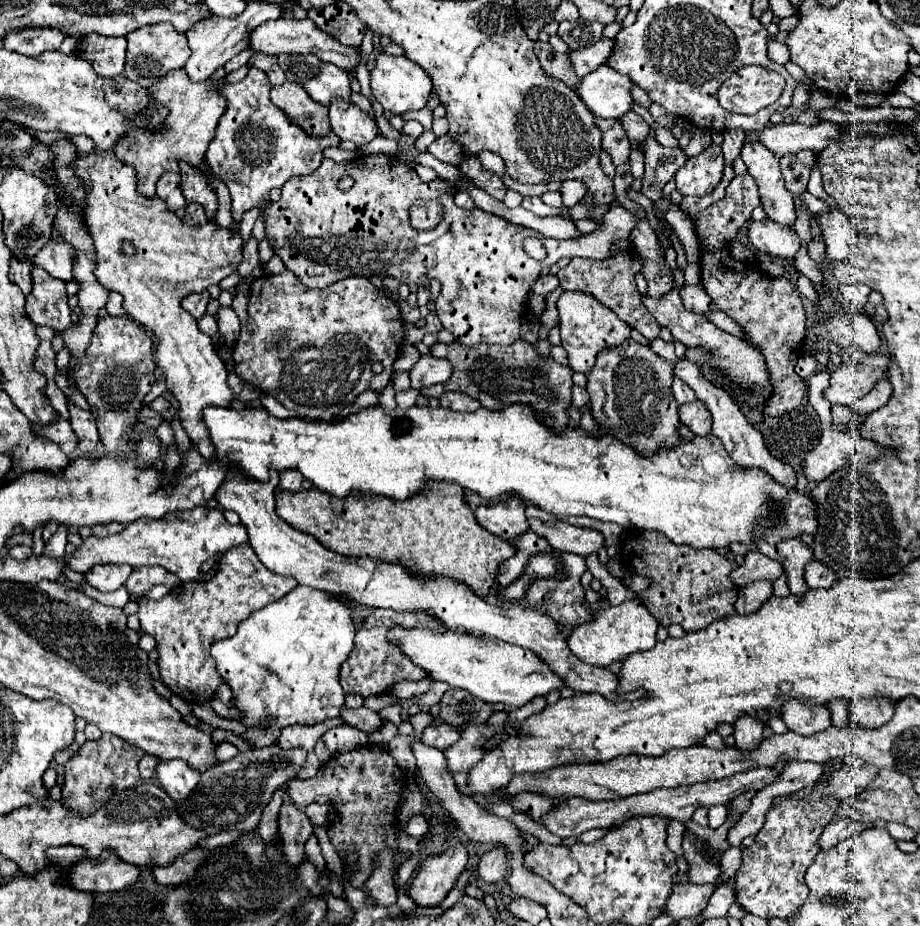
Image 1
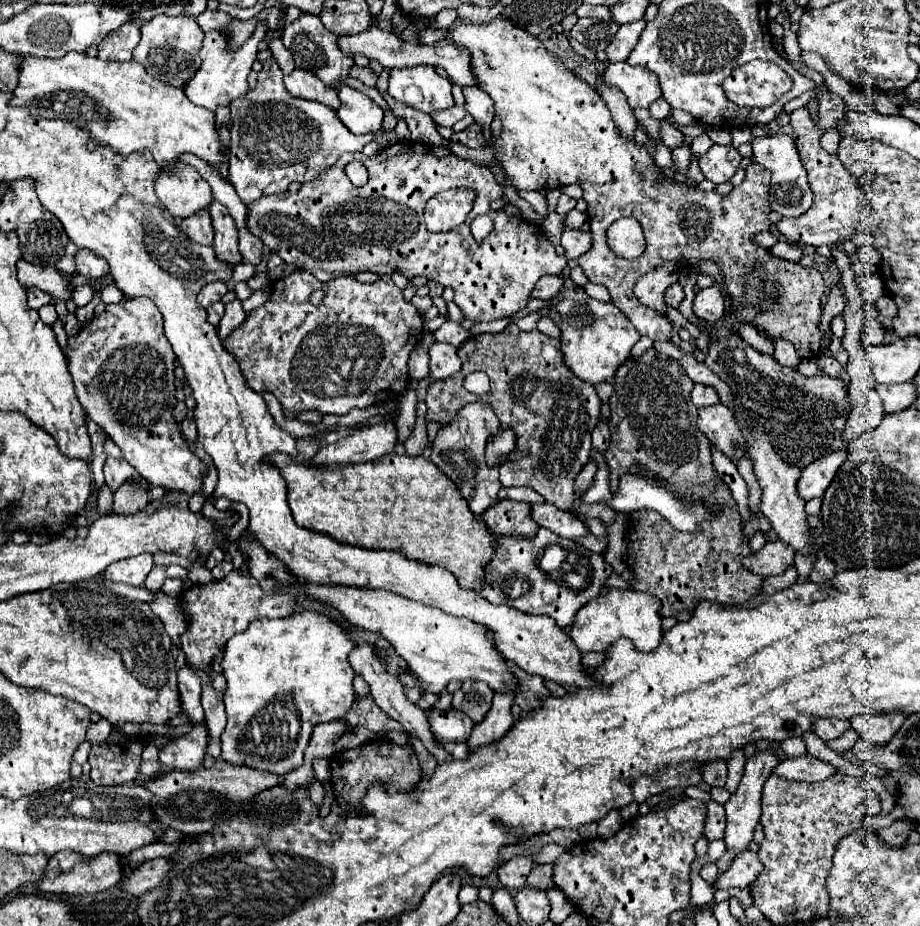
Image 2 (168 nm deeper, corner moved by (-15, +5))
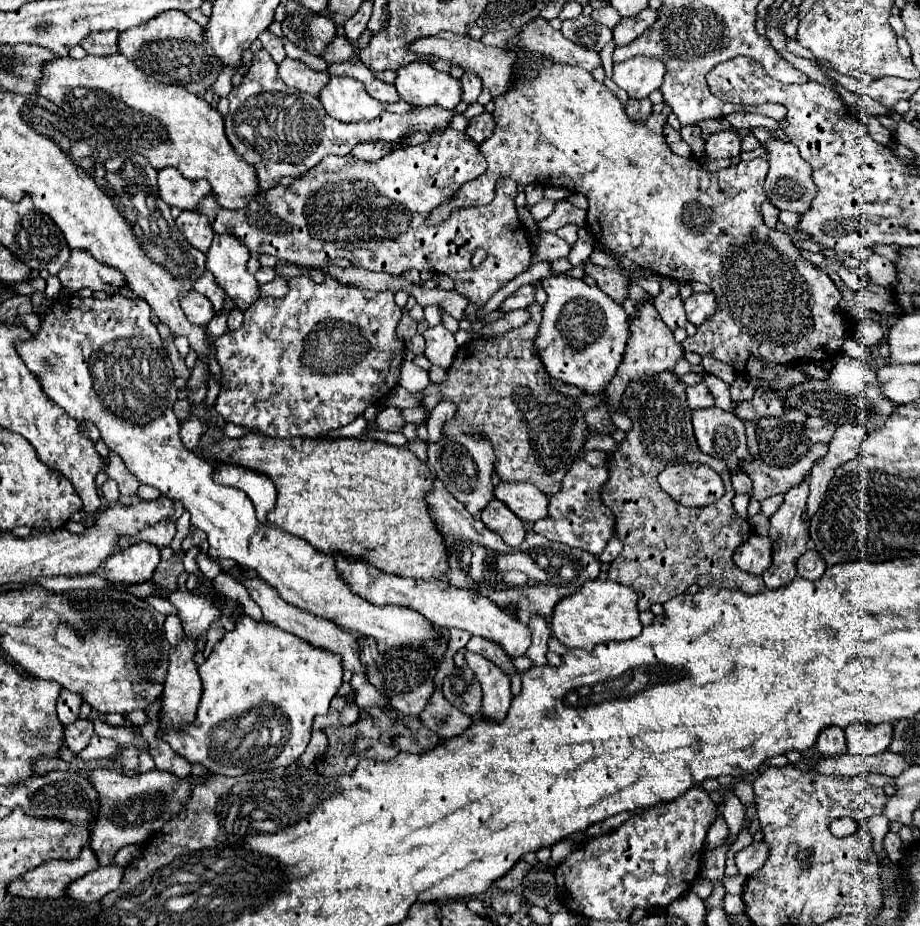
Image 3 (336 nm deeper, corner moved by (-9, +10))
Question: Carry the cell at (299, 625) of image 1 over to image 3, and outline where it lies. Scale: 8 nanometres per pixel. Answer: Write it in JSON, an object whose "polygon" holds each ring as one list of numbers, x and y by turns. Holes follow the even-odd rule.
{"polygon":[[240,616,236,622,236,628,232,632,228,632,212,650,212,654,206,658,204,664,198,666,198,674,202,678,202,700,198,704,196,710,196,718,190,724,178,726,176,732,164,732,162,740,166,740,172,750,186,758,190,764,202,764,208,772,212,774,222,774,222,776,242,776,246,772,262,772,262,770,272,770,278,766,290,766,292,762,296,762,302,752,306,750,308,742,310,742,310,732,312,732,312,720,318,714,326,714,330,700,336,696,340,684,342,684,342,660,338,654,320,650,316,646,312,646,310,642,302,642,300,638,294,638,292,634,286,634,284,630,276,630,276,626,270,626,268,622,256,622,250,616]]}

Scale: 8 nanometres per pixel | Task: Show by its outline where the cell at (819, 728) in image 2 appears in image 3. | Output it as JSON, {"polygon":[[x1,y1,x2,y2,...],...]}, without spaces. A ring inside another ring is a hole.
{"polygon":[[830,726,826,728,820,736,818,736,818,744,816,744,816,750,824,756,840,756,840,754,846,754,848,748,846,748,846,736,844,736,844,730,838,728,838,726]]}

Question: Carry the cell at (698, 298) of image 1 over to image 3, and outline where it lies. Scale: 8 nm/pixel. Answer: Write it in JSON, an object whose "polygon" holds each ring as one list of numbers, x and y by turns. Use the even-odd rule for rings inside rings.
{"polygon":[[704,292,704,294,692,294,690,298,684,300,686,306,686,314,688,320,696,326,700,326,702,322,710,320,716,312,716,298,712,292]]}

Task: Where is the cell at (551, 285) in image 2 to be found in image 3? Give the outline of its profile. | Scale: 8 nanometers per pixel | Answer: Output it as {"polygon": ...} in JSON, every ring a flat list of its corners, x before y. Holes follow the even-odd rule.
{"polygon":[[524,284,520,286,512,296,508,296,502,304,500,304,500,312,512,312,512,310,520,310,520,308,528,308,534,302,534,286,532,284]]}

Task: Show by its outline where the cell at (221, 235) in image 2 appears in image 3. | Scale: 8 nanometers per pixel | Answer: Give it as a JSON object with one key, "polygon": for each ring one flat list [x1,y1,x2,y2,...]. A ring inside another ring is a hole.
{"polygon":[[216,234,210,250,206,252,206,268,242,312,260,298,260,284,246,266,248,258,250,252,242,246,242,242,236,242,236,238,226,234]]}

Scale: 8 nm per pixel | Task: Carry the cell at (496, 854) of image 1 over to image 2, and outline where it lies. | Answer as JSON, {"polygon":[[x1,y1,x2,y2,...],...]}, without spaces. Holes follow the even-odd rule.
{"polygon":[[516,855,510,861,504,861,496,869,496,873,506,889,520,889,526,883,530,869,532,869,532,859,526,855]]}

